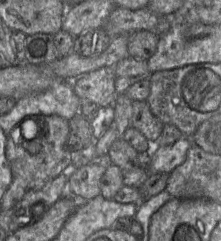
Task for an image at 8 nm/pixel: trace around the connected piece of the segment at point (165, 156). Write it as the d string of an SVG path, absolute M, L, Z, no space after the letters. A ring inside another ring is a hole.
M183 136L169 146L153 145L151 149L151 163L148 170L149 175L155 173L170 174L185 161L187 152L192 144L192 139Z

